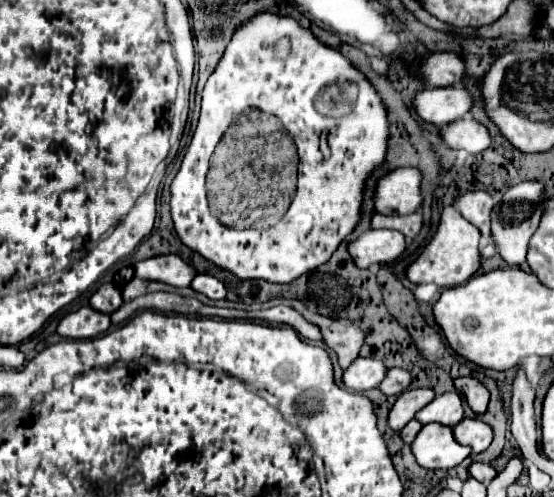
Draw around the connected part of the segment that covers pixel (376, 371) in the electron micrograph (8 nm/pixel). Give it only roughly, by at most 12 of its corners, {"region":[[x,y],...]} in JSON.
{"region":[[358,359],[344,371],[344,385],[364,393],[386,377],[380,359]]}

